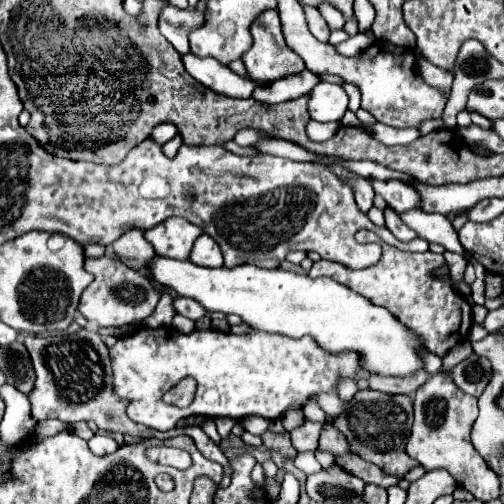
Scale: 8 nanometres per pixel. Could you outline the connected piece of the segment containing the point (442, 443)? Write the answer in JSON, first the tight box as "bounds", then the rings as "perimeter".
{"bounds":[406,374,500,502],"perimeter":[[[444,374],[432,376],[414,394],[414,426],[410,440],[406,444],[406,452],[414,460],[418,460],[426,470],[434,468],[448,470],[458,482],[458,486],[472,492],[474,498],[490,502],[500,496],[500,484],[498,476],[488,468],[484,458],[476,452],[476,448],[470,442],[470,428],[476,416],[478,416],[476,398],[460,392],[452,384],[452,380],[448,380]]]}

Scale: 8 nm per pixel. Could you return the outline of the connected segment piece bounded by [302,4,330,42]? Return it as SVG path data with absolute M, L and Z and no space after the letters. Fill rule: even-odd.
M302 4L304 12L306 12L306 20L308 20L308 26L310 26L310 32L322 40L322 42L328 42L328 34L330 34L330 28L326 24L326 20L320 16L320 12L316 8L312 8L310 4Z

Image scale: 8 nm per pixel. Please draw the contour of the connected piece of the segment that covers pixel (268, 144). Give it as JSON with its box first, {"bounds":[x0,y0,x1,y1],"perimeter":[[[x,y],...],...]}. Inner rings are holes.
{"bounds":[256,140,316,162],"perimeter":[[[260,140],[256,144],[258,150],[266,152],[266,154],[274,154],[274,156],[284,156],[284,158],[292,158],[298,162],[314,162],[316,154],[304,150],[302,146],[296,146],[288,140]]]}

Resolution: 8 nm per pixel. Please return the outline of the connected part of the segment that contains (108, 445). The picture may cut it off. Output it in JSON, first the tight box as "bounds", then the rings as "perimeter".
{"bounds":[88,432,118,456],"perimeter":[[[96,432],[96,434],[88,440],[88,446],[90,446],[90,450],[92,450],[94,454],[102,456],[102,454],[114,452],[114,450],[118,448],[118,442],[116,442],[110,434],[106,434],[106,432]]]}

